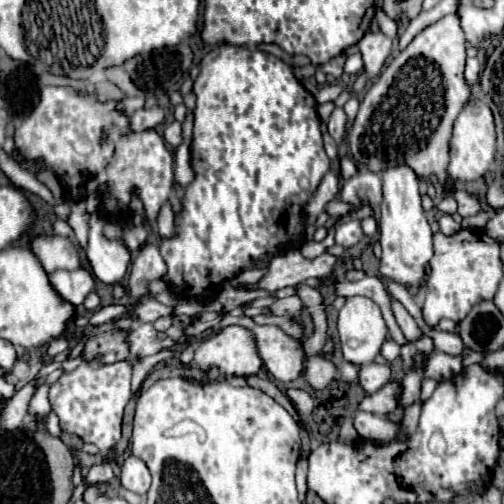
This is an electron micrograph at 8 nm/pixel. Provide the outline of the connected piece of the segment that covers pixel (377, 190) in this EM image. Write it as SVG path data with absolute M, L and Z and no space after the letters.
M361 168L353 178L345 180L341 186L341 200L349 204L379 204L381 202L381 178L379 174Z

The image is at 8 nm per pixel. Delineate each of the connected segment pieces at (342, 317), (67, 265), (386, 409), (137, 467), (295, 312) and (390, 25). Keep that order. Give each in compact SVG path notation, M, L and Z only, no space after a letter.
M365 296L347 298L339 310L339 338L345 360L353 364L369 364L379 354L387 326L379 306Z
M57 234L49 236L49 238L33 238L31 248L37 254L37 258L47 274L51 274L55 270L79 268L77 242L71 238L61 238Z
M391 380L381 390L377 390L371 396L365 396L365 400L359 404L359 410L373 412L379 416L393 414L399 408L399 396L401 396L401 382Z
M129 456L121 466L121 486L145 496L147 488L151 488L151 472L143 460L137 456Z
M291 296L291 298L283 298L283 300L277 300L273 306L271 306L271 314L277 314L277 316L301 316L303 314L303 302L299 296Z
M377 8L377 24L379 24L379 30L391 38L397 38L397 24L393 18L389 18L381 8Z

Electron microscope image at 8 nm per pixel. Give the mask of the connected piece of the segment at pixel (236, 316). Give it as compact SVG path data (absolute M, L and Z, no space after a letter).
M247 304L245 306L242 306L240 308L237 308L233 311L231 311L229 314L226 314L222 319L222 328L229 326L229 325L240 325L247 329L251 328L253 324L256 324L251 317L247 317L243 314L243 307L249 306L250 304Z

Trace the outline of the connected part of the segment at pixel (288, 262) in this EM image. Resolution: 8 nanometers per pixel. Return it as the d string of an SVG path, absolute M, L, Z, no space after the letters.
M291 250L277 256L271 262L267 274L259 280L255 288L275 292L285 286L303 284L309 278L325 278L335 272L337 264L339 264L339 258L333 256L331 252L323 252L321 256L307 260L301 256L299 250Z

